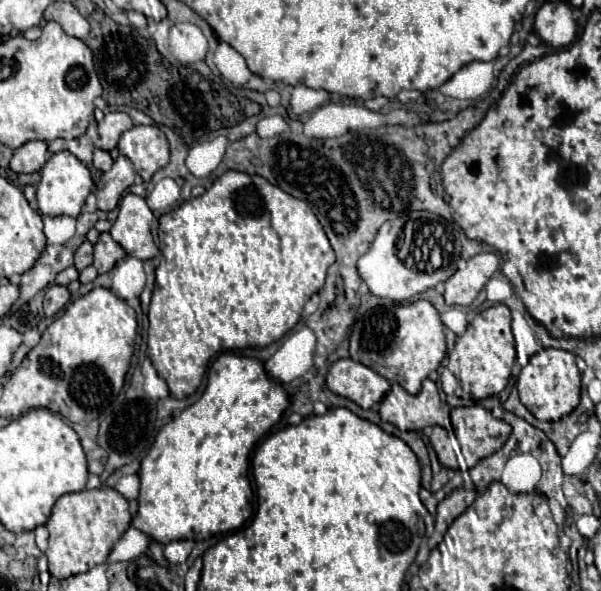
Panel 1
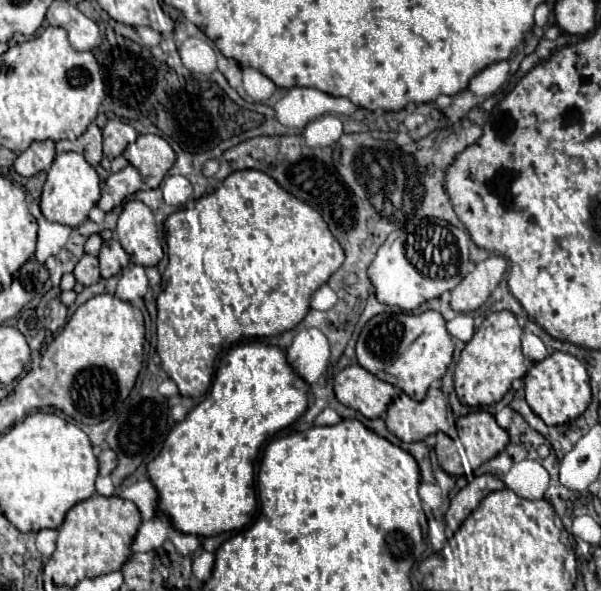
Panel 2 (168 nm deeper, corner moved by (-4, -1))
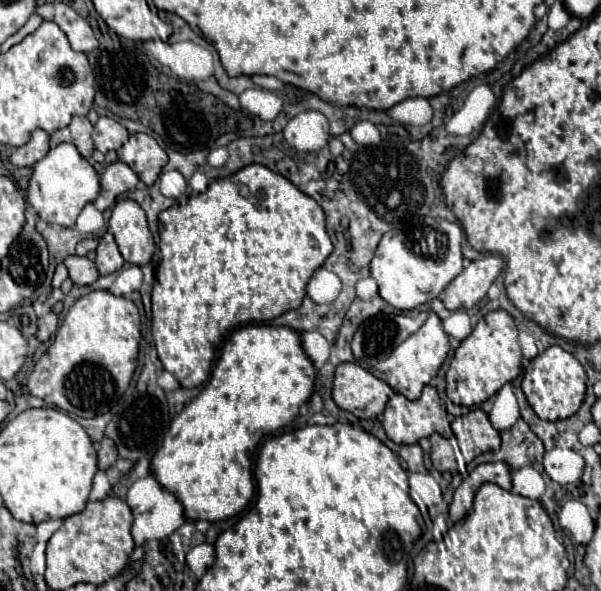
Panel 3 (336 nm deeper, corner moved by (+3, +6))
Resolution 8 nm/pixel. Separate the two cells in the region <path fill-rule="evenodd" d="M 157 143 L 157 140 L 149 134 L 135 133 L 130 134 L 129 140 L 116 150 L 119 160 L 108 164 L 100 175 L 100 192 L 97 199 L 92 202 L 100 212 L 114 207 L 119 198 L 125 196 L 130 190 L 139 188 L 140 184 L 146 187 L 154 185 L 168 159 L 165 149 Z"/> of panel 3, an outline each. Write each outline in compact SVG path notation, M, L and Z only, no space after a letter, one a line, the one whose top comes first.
M135 133L116 150L119 160L129 165L146 187L154 185L167 164L166 151L157 143L149 134Z
M118 160L108 164L100 175L100 192L92 204L104 212L107 208L114 207L119 198L125 196L130 190L139 188L141 181L137 174L125 162Z

